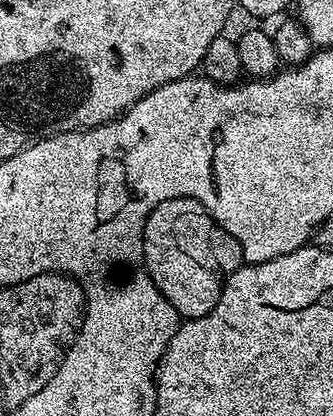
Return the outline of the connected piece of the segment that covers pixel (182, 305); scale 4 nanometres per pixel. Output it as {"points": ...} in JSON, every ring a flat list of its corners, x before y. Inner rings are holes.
{"points":[[175,197,161,201,144,223,143,241,145,270,164,299,180,318,198,319,206,316,218,304,225,277,244,264,242,246,225,227,219,226,206,207,195,198]]}

